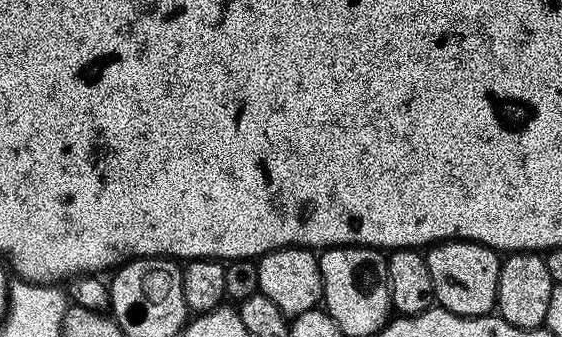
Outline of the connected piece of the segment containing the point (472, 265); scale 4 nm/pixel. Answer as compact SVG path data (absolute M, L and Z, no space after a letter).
M441 241L427 250L436 305L463 317L486 317L496 308L501 254L477 241Z

